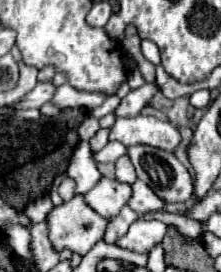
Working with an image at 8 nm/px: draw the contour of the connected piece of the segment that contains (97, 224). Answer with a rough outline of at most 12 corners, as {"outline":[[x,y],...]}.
{"outline":[[81,194],[49,214],[57,252],[85,256],[105,234],[107,220]]}

